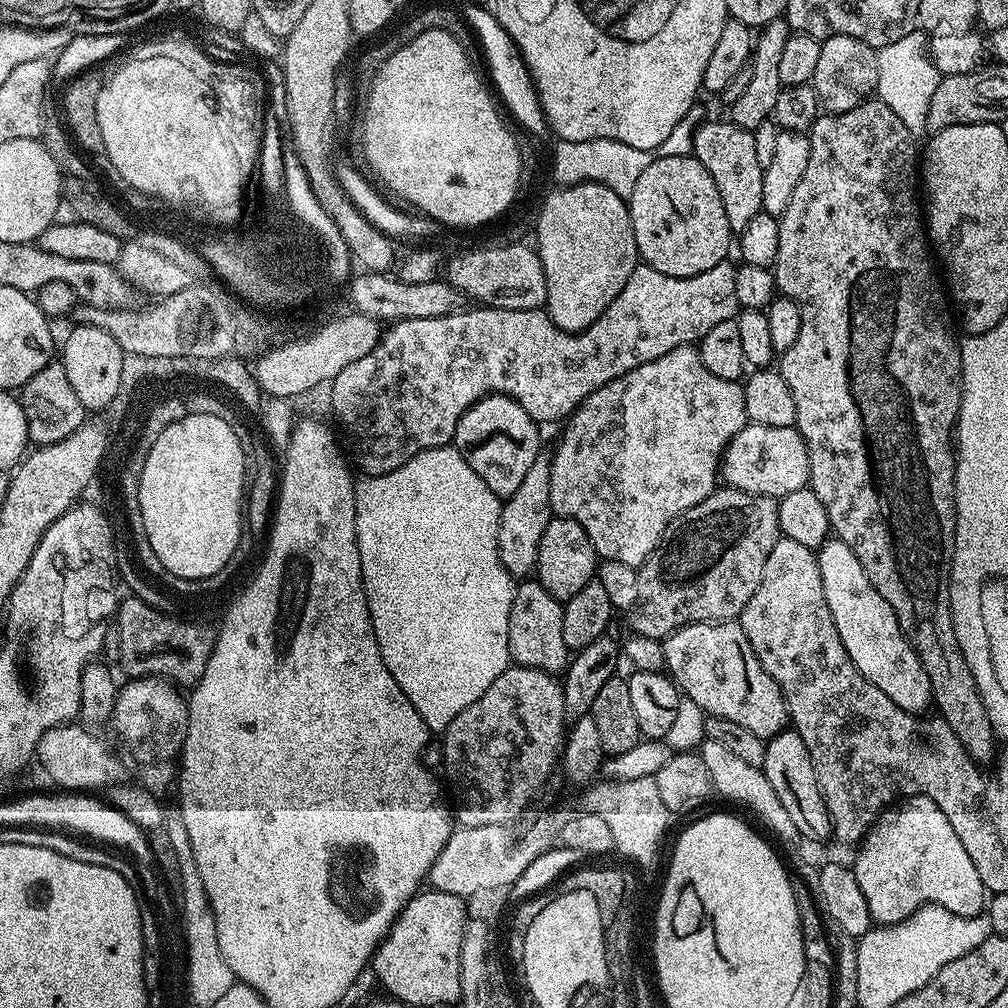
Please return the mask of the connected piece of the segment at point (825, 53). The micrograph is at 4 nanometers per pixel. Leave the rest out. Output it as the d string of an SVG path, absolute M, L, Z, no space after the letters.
M832 35L821 41L817 69L810 81L821 107L830 114L852 110L877 89L878 66L877 51L853 35Z

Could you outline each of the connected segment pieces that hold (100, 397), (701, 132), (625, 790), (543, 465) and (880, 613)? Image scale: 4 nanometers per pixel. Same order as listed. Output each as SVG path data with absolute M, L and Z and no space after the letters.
M76 324L73 332L64 340L64 357L62 363L66 370L66 378L70 378L70 386L74 386L74 394L78 394L78 402L89 412L104 408L112 399L122 392L122 366L126 353L106 334L106 330L95 328L89 324Z
M705 119L692 136L692 155L706 170L710 170L710 178L714 178L714 186L718 186L718 194L722 194L722 206L726 206L726 218L730 218L733 233L746 230L746 222L754 218L764 207L762 202L762 178L764 166L758 162L755 149L755 138L747 128L740 128L734 123L724 120Z
M651 776L630 778L629 780L601 779L601 784L592 782L583 789L583 811L598 814L605 819L610 830L616 833L620 847L642 861L651 860L655 855L656 844L659 843L660 832L670 822L670 813L666 802L662 802L658 794L658 786Z
M540 455L526 470L526 478L514 490L512 496L503 501L498 522L498 550L502 566L513 578L528 578L533 575L538 546L542 542L542 534L546 534L546 526L553 518L552 503L550 502L550 470L552 461L547 455Z
M829 538L818 549L816 561L834 624L856 669L899 708L913 714L927 713L924 711L934 700L930 678L908 637L900 629L890 602L882 598L874 582L870 582L862 562L858 562L858 554L850 550L845 540Z

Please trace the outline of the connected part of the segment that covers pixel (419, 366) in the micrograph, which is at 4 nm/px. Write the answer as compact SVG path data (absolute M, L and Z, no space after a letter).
M725 262L713 266L702 274L694 274L690 278L674 278L654 270L649 264L637 263L634 274L630 274L630 278L626 278L626 286L622 286L618 298L614 298L614 302L610 302L610 306L606 306L604 313L590 327L584 328L580 332L562 330L548 317L547 311L539 308L506 310L505 308L490 308L487 306L468 306L472 308L466 309L465 312L457 310L438 318L414 318L413 320L395 321L389 327L392 329L389 332L387 329L381 335L380 341L376 343L376 348L370 350L370 354L366 354L366 358L358 358L358 362L350 362L350 366L346 366L346 370L342 370L342 374L338 374L330 382L332 408L336 411L336 420L344 427L344 432L348 435L348 440L352 443L352 452L356 455L356 464L361 468L361 473L364 476L381 476L398 466L402 466L419 452L451 445L455 441L456 427L462 418L462 414L466 414L466 410L470 406L474 406L484 396L493 394L509 396L512 400L518 401L522 410L526 410L526 414L530 414L530 418L541 425L552 424L555 420L560 420L559 422L567 421L568 417L584 403L584 399L590 394L594 394L604 384L622 378L630 370L637 368L639 364L654 362L654 358L662 358L662 354L670 354L670 350L674 350L678 346L683 344L695 345L713 326L718 326L718 322L733 319L740 308L738 290L735 289L736 270L737 265L735 263Z

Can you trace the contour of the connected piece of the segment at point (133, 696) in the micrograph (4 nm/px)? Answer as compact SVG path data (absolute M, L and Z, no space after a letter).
M141 676L127 681L128 685L121 687L116 694L116 704L110 710L112 724L120 735L122 743L128 747L130 755L136 759L140 767L139 783L149 788L154 795L163 797L168 787L175 785L178 780L178 761L184 751L184 739L188 729L188 702L182 695L181 689L175 683L158 676Z

